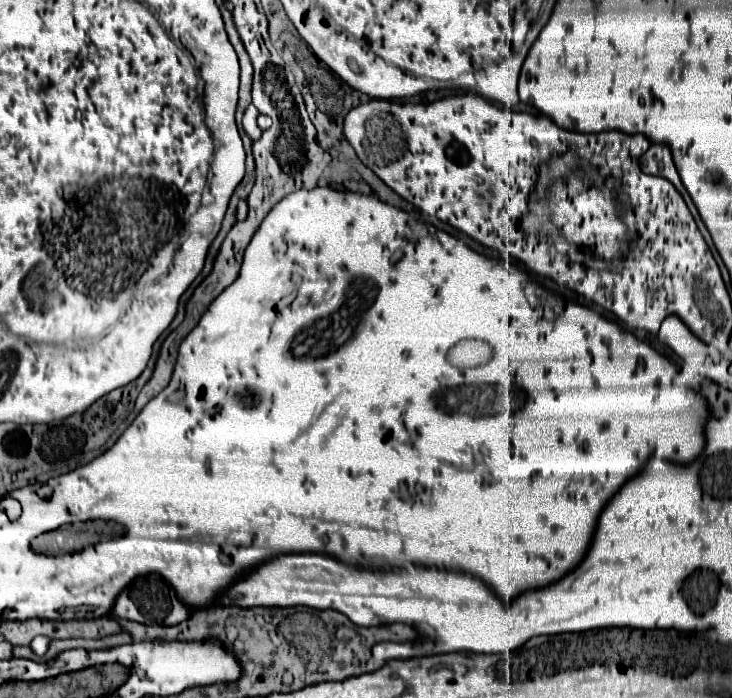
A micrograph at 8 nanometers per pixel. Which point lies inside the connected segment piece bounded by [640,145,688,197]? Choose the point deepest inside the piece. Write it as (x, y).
(657, 160)

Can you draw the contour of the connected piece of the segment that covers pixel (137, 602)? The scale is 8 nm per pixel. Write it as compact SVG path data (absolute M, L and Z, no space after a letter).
M146 575L134 579L120 595L114 607L114 615L120 615L130 621L146 623L146 625L176 625L188 619L190 609L176 599L174 589L160 575Z

